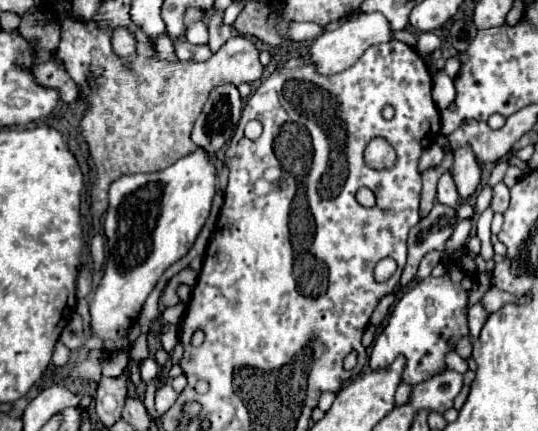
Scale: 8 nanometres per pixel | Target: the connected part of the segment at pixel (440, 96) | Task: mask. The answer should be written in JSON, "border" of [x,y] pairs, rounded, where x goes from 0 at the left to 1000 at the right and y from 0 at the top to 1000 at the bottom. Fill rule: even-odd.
{"border":[[[825,176],[825,209],[807,209],[803,223],[807,223],[810,246],[814,246],[818,255],[829,255],[829,251],[844,237],[844,223],[848,223],[840,181],[836,181],[836,176]]]}

